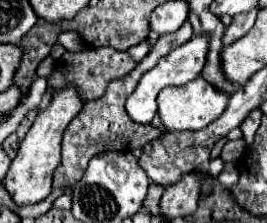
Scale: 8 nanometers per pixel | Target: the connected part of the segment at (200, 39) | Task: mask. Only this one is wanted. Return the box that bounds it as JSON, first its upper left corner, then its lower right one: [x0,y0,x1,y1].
[126,33,210,123]

